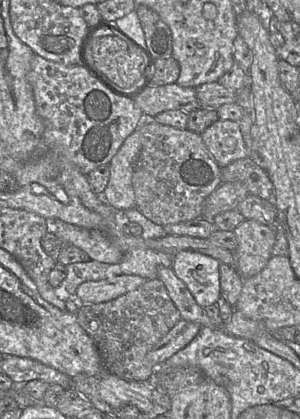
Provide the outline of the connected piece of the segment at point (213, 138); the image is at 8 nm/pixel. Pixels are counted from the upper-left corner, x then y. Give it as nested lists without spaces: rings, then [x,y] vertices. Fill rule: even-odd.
[[[218,119],[201,138],[219,168],[249,156],[238,122]]]

